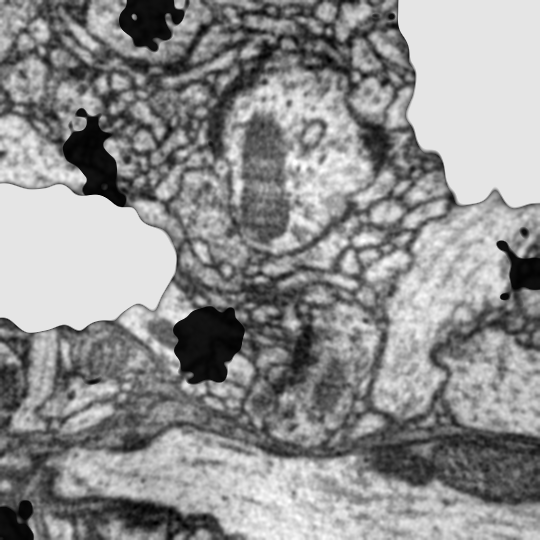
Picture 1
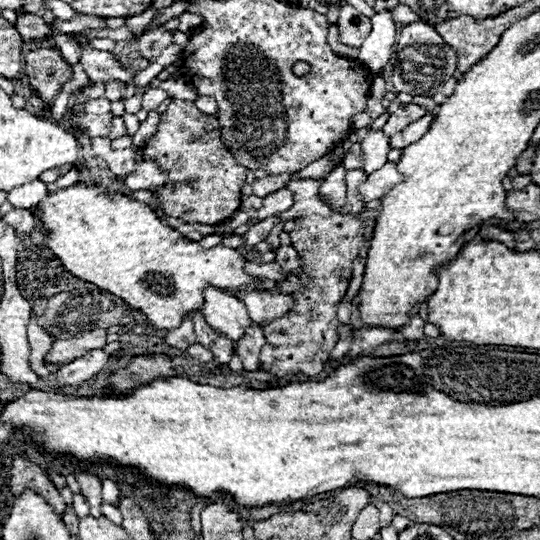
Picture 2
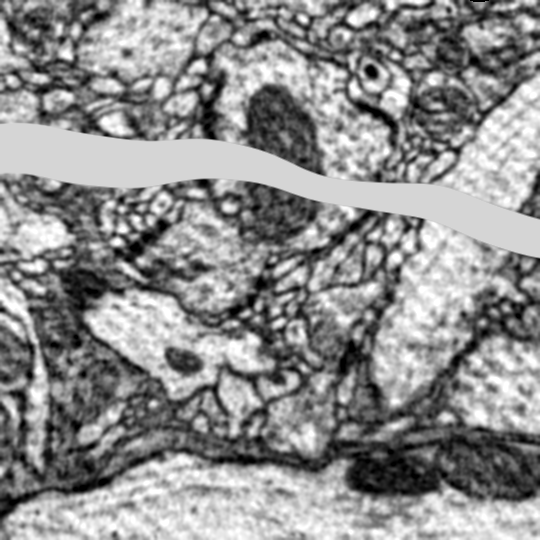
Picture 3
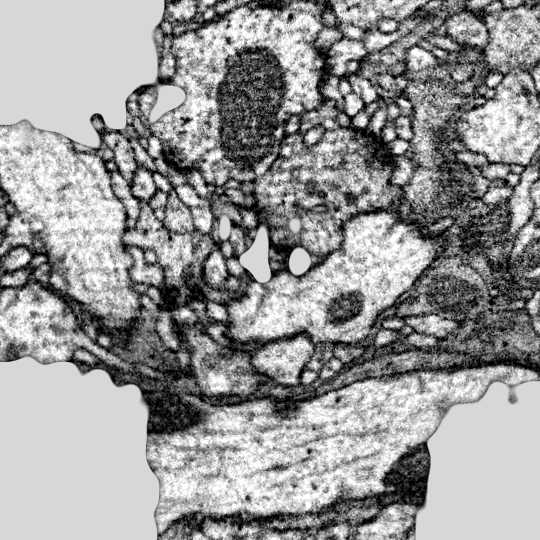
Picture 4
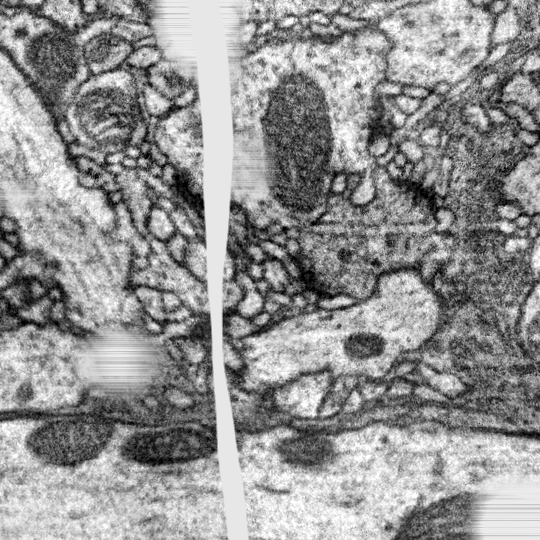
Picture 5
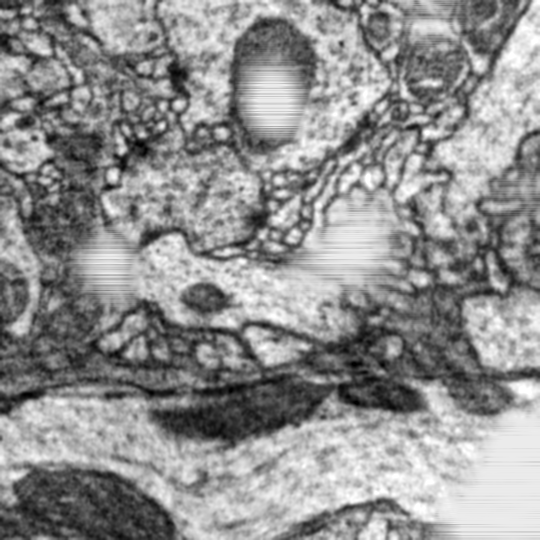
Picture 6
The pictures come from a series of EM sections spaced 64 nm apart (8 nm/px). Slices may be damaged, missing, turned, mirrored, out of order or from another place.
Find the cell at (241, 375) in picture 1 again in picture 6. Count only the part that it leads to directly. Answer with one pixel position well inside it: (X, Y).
(275, 348)

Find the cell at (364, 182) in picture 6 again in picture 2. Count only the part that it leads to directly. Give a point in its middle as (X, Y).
(375, 147)

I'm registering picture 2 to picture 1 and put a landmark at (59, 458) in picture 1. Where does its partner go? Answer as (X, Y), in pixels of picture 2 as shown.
(65, 407)

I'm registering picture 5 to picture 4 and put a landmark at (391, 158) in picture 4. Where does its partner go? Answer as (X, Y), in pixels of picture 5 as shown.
(429, 213)

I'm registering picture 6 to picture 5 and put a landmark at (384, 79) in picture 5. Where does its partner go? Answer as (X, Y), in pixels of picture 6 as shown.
(172, 41)

